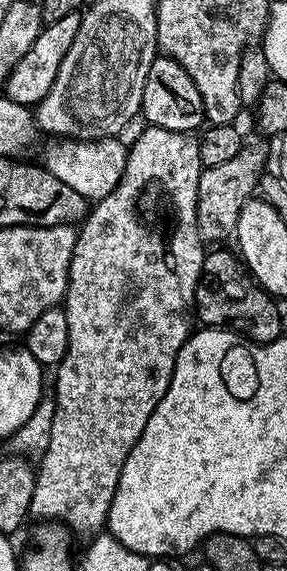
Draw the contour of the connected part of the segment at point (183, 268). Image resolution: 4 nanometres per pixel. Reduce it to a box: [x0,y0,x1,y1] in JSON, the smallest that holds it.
[30,125,204,535]

